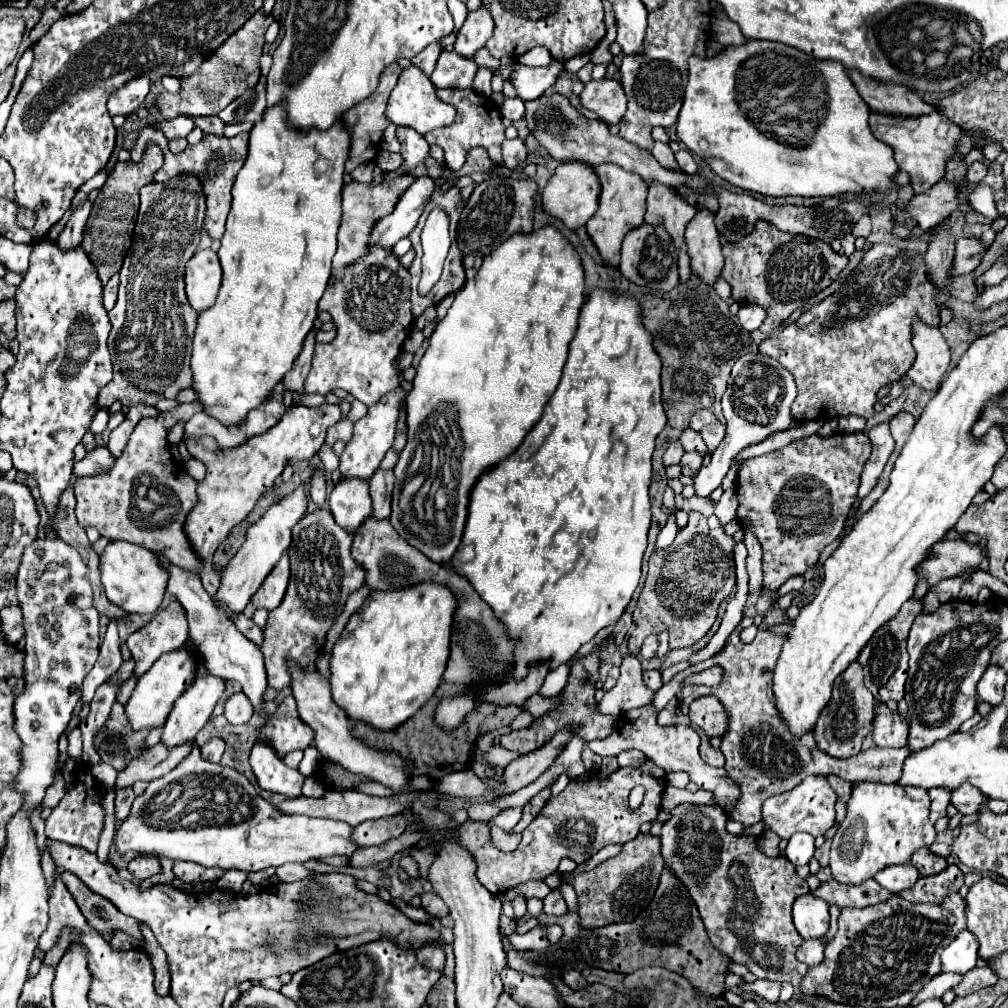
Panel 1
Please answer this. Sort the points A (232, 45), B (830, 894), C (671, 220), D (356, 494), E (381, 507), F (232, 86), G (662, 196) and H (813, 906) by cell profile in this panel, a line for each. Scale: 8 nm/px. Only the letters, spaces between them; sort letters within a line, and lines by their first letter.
A F
B
C G
D
E
H

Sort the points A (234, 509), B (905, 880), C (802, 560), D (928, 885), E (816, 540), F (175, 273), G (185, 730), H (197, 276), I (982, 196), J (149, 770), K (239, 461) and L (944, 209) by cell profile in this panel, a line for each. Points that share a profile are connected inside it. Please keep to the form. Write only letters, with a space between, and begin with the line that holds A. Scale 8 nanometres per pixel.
A K
B
C E
D
F
G
H
I
J
L

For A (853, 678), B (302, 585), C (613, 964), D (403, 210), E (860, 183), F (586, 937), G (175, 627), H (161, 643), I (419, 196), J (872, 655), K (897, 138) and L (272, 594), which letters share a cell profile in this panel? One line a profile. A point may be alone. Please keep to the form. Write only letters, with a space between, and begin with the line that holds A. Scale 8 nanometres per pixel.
A
B
C F
D I
E
G H
J
K
L

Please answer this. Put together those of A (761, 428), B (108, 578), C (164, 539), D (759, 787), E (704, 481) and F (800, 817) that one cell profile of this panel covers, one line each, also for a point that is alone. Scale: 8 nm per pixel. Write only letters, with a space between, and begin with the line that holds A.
A E
B
C
D
F

